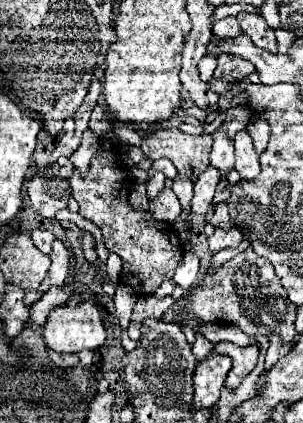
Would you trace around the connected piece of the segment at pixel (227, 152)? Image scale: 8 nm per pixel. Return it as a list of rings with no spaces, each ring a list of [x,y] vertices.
[[[224,127],[214,131],[214,145],[210,153],[210,165],[220,171],[220,177],[226,179],[228,173],[234,169],[234,147],[232,141],[226,137]]]

